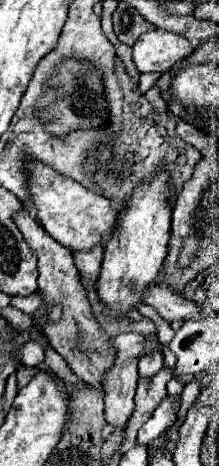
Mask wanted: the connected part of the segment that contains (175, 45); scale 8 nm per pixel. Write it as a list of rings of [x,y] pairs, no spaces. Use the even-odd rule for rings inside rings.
[[[154,29],[136,39],[132,47],[132,61],[138,73],[164,73],[190,53],[192,45],[182,35]]]

